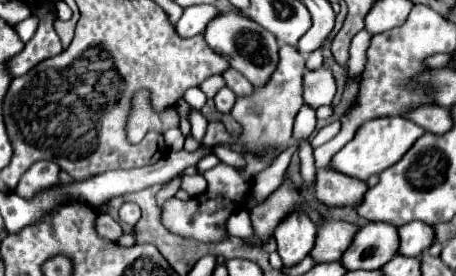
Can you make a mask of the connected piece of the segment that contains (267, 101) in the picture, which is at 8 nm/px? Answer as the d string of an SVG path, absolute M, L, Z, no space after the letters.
M281 46L281 60L271 80L263 84L263 88L255 88L249 96L239 96L237 104L231 110L231 116L241 122L243 132L238 137L231 137L221 122L209 122L205 130L205 146L215 144L240 143L245 151L255 156L271 156L277 158L283 150L289 147L293 122L303 106L303 72L305 72L305 56L297 52L293 46Z

